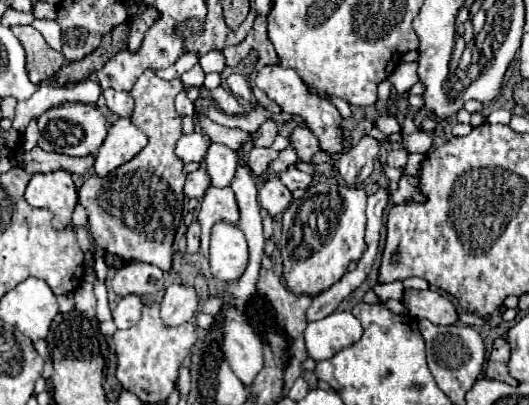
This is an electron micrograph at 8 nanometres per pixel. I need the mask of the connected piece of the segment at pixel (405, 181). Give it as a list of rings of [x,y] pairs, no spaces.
[[[402,174],[402,178],[398,180],[398,188],[390,194],[394,204],[402,204],[406,200],[416,200],[422,202],[422,194],[418,192],[418,178],[410,176],[410,174]]]

